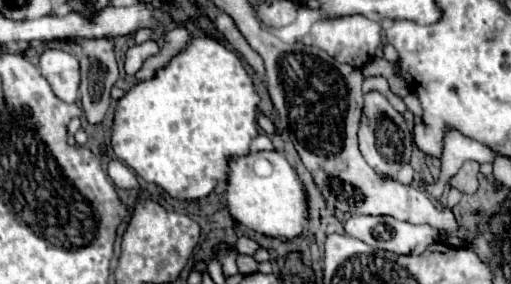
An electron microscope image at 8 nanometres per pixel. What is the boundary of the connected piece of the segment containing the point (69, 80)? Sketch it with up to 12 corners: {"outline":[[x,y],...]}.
{"outline":[[64,50],[40,56],[42,76],[64,102],[78,102],[80,62]]}

